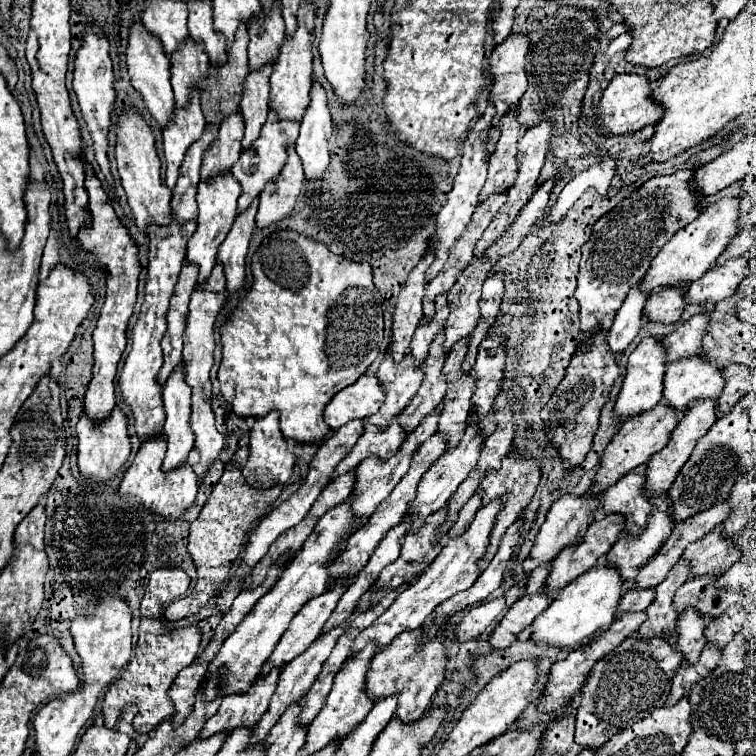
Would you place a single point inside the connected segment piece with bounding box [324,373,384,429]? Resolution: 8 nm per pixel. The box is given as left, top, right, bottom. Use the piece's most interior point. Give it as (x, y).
(361, 399)

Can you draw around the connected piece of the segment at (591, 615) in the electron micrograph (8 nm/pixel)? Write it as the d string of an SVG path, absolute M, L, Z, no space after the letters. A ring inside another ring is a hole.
M614 565L592 567L588 573L582 573L580 577L576 577L576 581L560 589L552 605L534 619L530 637L538 643L558 645L564 649L566 647L578 649L580 645L590 643L596 633L606 631L616 619L616 609L622 599L622 589L624 589L624 579Z

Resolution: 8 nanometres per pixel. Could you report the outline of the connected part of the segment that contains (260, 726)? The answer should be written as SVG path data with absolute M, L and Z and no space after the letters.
M344 621L344 623L336 625L334 629L330 629L330 631L322 633L320 637L316 637L316 641L312 641L312 645L310 645L310 647L308 647L302 655L298 655L296 659L292 659L292 661L290 661L290 663L282 669L282 673L280 673L280 681L278 681L278 689L276 689L276 693L274 693L272 701L270 701L270 707L268 707L268 711L262 715L262 719L256 723L254 737L252 737L252 741L254 741L254 743L264 741L264 737L268 735L268 729L272 729L272 725L276 725L276 721L280 719L280 715L284 713L284 709L286 709L288 705L292 705L294 701L298 701L302 695L306 695L306 693L308 693L308 689L312 687L314 679L318 677L318 673L320 673L320 669L322 669L322 663L328 659L328 655L330 655L332 647L336 645L338 637L346 633L348 625L350 625L350 621Z

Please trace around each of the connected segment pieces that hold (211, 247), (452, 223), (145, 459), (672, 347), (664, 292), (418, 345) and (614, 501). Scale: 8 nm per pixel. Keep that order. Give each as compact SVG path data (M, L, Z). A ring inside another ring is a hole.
M232 173L198 183L198 195L196 195L198 209L200 209L200 213L198 213L198 229L192 235L192 239L188 241L188 255L186 255L186 261L198 265L198 269L200 269L198 281L202 281L202 283L198 283L198 285L204 285L204 281L210 277L210 273L212 273L212 269L216 265L218 247L226 239L226 235L228 235L228 231L230 231L230 227L232 227L232 223L236 219L236 213L238 213L236 211L236 201L240 197L240 191L242 189L240 189L238 181L232 177Z
M488 129L480 131L480 135L476 139L468 139L468 143L464 143L462 163L460 163L460 171L458 171L458 175L454 179L454 187L452 187L452 191L448 195L446 205L440 209L440 213L436 217L436 235L434 235L434 241L438 241L440 245L436 247L436 259L434 259L434 263L430 265L430 269L426 273L426 277L428 277L426 281L430 281L432 275L436 275L436 271L444 267L454 241L458 241L458 237L464 233L464 229L472 221L472 213L474 213L474 209L478 205L478 195L480 195L482 185L486 181L486 171L488 171L488 161L490 161L486 145L488 145Z
M158 437L156 441L144 441L140 445L140 451L136 455L136 459L132 461L132 465L128 467L122 483L120 483L120 495L132 495L138 497L142 501L142 505L154 513L164 517L166 521L176 521L180 519L186 509L194 503L196 499L196 491L198 491L198 479L192 471L192 467L186 463L180 469L174 469L172 473L164 473L162 471L162 459L164 459L164 451L166 451L166 441L162 437Z
M702 311L688 321L676 325L676 329L664 337L664 347L668 349L668 361L676 361L680 357L700 353L700 345L704 339L704 333L708 331L708 319L710 311Z
M680 283L680 285L670 285L664 289L652 291L648 297L648 303L644 307L648 319L652 321L662 321L662 323L676 323L686 307L684 293L690 283Z
M442 293L440 297L436 297L436 315L432 317L432 321L420 321L420 325L416 327L416 333L412 337L412 343L410 343L410 355L416 359L416 363L424 361L428 357L428 349L430 349L430 343L434 339L434 335L444 327L448 319L448 299L446 299L446 293Z
M646 463L628 471L602 495L602 509L606 513L622 513L626 517L626 531L636 535L648 523L652 503L646 497Z

